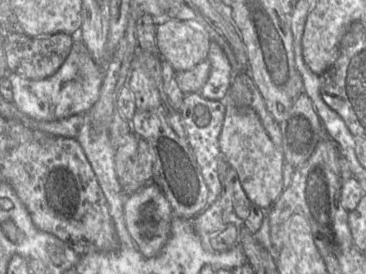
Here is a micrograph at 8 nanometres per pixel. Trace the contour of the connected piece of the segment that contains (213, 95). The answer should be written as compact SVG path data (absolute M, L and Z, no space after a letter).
M211 42L206 60L211 65L210 75L199 94L209 100L225 100L231 90L234 69L222 48L215 42Z

